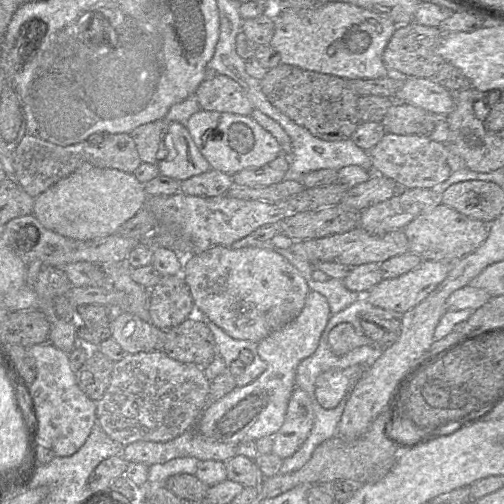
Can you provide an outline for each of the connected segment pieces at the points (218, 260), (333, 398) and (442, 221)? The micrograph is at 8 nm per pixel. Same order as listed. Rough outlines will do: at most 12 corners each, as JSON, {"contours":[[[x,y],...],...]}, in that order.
{"contours":[[[270,249],[185,257],[196,315],[260,342],[310,288]],[[355,365],[319,375],[315,397],[333,409],[352,392],[365,367]],[[439,203],[403,231],[422,260],[454,262],[488,225]]]}

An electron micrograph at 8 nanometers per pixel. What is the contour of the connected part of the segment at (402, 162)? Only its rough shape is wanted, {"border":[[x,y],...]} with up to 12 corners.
{"border":[[386,133],[368,151],[373,171],[402,188],[451,175],[448,147]]}

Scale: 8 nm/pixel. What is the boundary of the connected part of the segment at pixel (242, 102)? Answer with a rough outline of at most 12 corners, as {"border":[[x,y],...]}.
{"border":[[226,75],[195,92],[202,110],[250,116],[243,88]]}

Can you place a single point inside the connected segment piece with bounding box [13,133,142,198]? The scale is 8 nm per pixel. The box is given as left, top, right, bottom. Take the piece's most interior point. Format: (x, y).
(39, 164)

